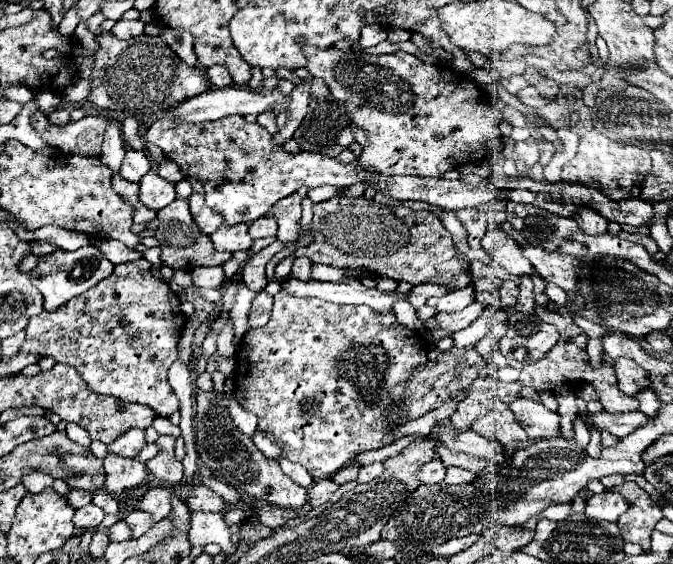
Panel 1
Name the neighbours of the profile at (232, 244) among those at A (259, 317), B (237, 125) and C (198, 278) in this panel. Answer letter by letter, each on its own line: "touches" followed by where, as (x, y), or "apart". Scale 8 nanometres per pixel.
A: apart
B: touches (236, 223)
C: apart

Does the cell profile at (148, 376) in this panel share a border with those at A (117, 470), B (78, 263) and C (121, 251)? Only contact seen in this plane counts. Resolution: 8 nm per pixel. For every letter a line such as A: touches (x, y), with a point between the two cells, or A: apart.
A: apart
B: touches (83, 292)
C: touches (128, 261)

